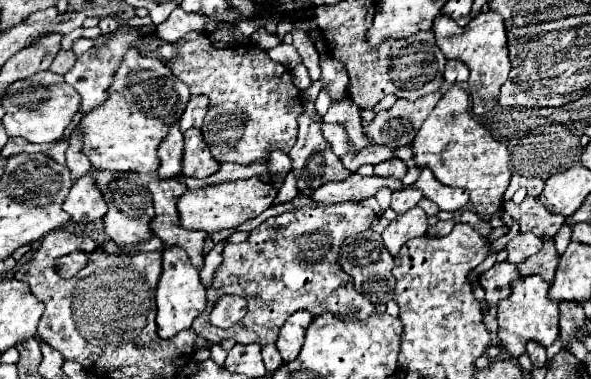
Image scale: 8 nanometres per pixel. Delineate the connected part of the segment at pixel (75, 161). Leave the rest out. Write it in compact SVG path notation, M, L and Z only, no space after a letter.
M71 132L71 138L69 138L67 166L71 170L71 178L73 180L79 180L83 174L87 174L91 170L89 160L81 154L81 142L79 142L79 134L77 132Z

